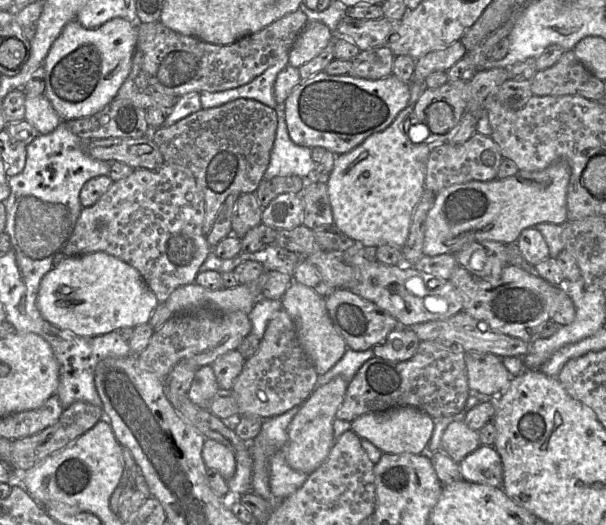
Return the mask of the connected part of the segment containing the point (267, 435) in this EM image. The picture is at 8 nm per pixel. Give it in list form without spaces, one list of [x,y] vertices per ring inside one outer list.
[[[296,406],[281,415],[263,420],[260,433],[250,442],[253,456],[251,491],[265,500],[277,500],[269,488],[269,460],[286,444],[288,426],[299,409],[300,406]]]

